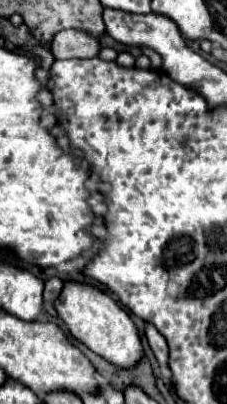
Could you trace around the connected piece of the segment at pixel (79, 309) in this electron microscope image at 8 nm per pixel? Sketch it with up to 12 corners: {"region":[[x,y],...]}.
{"region":[[65,283],[55,309],[111,365],[145,359],[135,323],[107,293]]}

